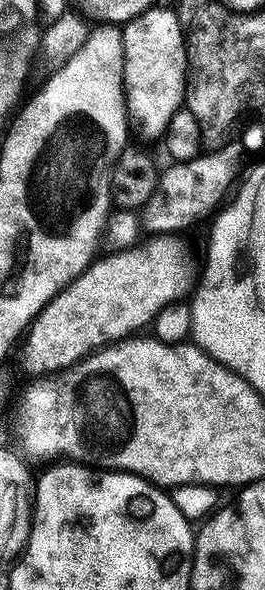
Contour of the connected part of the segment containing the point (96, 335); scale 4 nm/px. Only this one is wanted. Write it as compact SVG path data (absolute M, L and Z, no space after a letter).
M159 237L144 251L139 251L140 249L115 251L110 253L111 255L104 254L96 258L95 262L86 267L67 288L40 309L39 315L22 336L21 346L18 348L20 369L27 375L35 375L31 377L47 377L43 375L54 376L56 373L62 373L99 348L142 332L139 330L146 323L147 326L154 324L157 313L165 309L165 305L182 300L192 286L187 255L183 252L181 244L170 243L169 240L171 239L167 237Z

